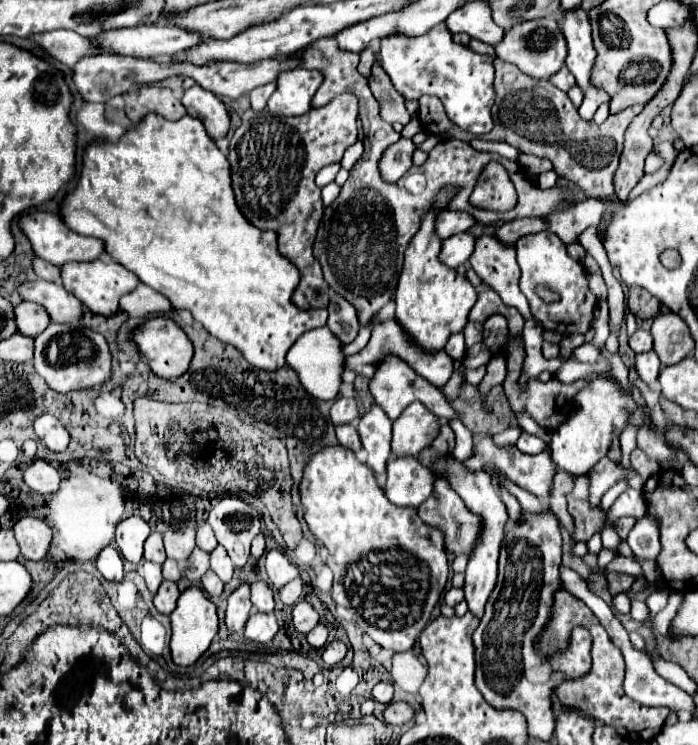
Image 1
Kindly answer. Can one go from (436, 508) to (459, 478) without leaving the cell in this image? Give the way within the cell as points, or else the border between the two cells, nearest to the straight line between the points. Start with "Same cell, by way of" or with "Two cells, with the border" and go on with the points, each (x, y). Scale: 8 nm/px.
Two cells, with the border (437, 478), (446, 478), (452, 489), (460, 495), (466, 507), (471, 511), (471, 514), (479, 517), (478, 539), (475, 540), (469, 554)

